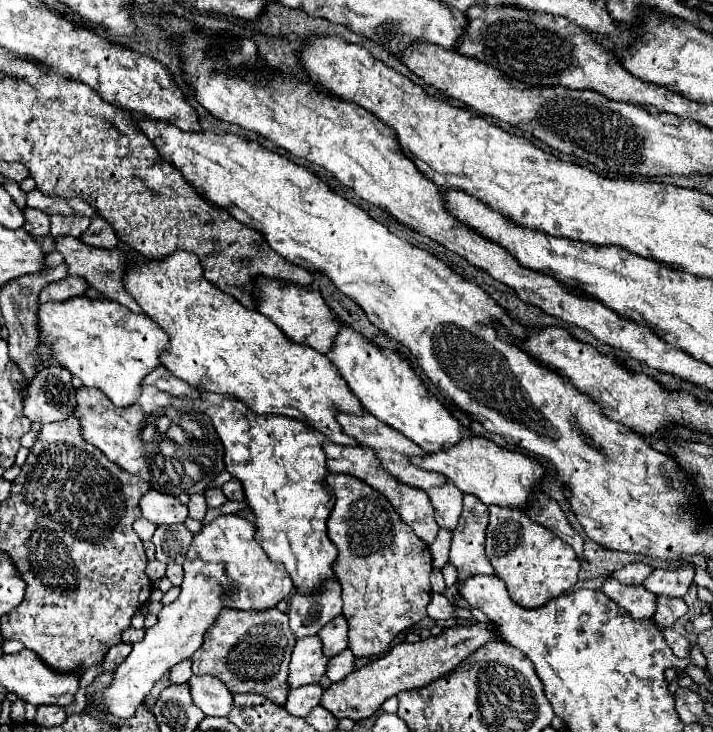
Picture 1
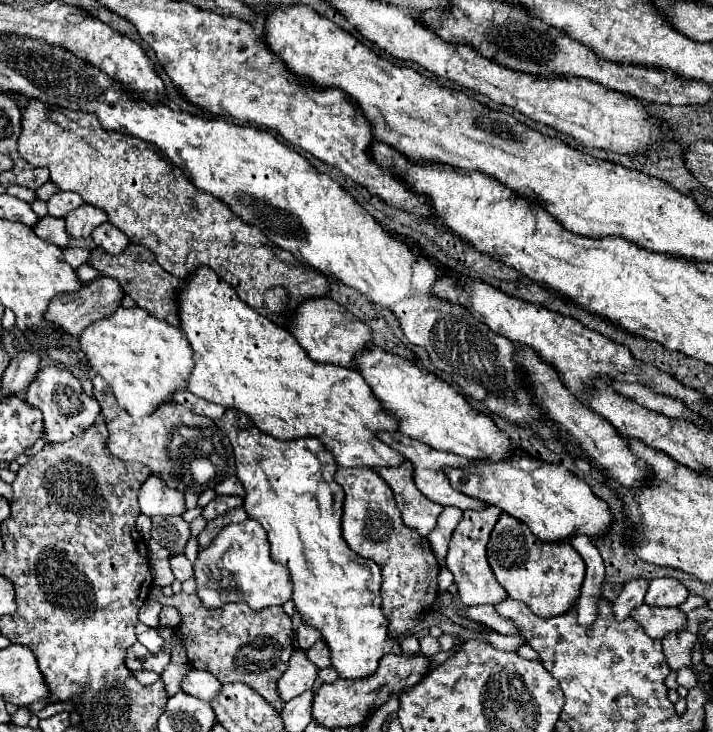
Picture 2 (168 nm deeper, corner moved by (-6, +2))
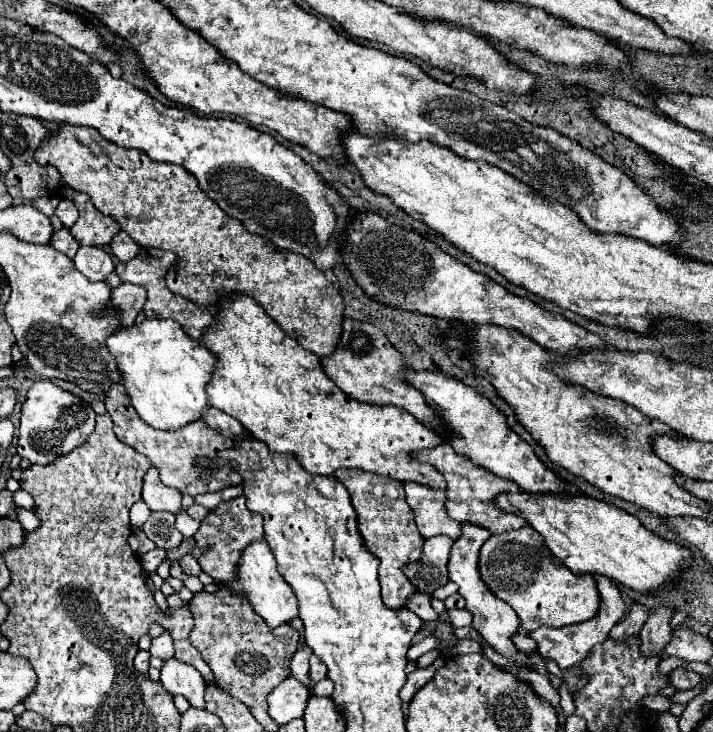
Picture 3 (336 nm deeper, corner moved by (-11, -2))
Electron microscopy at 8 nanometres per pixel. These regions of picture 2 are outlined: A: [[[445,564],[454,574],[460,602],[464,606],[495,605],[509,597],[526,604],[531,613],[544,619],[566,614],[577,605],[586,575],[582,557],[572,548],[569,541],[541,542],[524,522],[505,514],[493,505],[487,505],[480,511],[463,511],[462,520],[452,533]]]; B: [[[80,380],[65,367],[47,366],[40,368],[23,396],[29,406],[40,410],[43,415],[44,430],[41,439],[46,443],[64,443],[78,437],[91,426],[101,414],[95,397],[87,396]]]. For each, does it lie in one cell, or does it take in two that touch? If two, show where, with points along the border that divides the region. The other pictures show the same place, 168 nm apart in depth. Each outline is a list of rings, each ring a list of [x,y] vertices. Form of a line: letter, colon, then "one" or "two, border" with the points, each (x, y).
A: two, border (502, 512), (491, 529), (485, 546), (485, 553), (493, 576), (508, 596)
B: one

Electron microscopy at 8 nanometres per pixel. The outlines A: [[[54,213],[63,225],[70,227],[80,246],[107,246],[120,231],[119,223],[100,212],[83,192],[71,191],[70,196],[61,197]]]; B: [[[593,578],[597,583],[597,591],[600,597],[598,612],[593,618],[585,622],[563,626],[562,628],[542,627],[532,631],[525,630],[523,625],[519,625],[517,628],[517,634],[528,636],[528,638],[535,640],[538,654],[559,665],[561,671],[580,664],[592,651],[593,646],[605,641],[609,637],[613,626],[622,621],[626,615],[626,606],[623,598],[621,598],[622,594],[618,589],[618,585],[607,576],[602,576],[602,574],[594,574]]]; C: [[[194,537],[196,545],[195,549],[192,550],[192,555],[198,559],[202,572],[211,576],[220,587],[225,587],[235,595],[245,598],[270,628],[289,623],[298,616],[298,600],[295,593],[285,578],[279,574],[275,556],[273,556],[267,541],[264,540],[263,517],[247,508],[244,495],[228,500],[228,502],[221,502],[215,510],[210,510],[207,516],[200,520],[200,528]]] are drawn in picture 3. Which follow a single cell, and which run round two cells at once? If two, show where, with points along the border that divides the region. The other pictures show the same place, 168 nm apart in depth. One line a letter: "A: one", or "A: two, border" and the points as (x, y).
A: two, border (70, 195), (78, 210), (78, 217), (69, 226)
B: one
C: two, border (263, 540), (254, 539), (251, 541), (238, 557), (234, 577), (219, 584)

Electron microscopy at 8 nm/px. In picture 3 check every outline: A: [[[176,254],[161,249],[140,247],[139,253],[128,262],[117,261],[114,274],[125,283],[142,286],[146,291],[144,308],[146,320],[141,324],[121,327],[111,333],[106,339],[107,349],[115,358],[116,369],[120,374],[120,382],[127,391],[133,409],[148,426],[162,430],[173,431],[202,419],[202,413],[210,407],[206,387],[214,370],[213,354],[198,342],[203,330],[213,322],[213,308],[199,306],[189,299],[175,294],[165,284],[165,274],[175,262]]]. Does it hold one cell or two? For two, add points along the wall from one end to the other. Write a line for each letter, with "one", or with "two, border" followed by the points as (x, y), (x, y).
A: two, border (146, 318), (173, 319), (189, 336), (197, 340)

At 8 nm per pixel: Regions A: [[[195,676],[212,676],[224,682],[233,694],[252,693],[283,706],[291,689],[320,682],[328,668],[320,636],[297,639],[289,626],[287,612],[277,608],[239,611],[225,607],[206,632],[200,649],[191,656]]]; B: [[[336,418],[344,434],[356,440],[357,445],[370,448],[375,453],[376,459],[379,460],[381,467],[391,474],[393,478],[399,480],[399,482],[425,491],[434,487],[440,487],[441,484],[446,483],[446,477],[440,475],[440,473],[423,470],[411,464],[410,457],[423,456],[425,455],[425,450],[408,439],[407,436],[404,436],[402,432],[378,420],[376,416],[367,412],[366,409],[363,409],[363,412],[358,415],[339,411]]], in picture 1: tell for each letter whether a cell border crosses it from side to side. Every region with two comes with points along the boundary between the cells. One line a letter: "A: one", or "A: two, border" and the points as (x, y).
A: two, border (297, 639), (288, 661), (287, 684), (291, 688)
B: one

